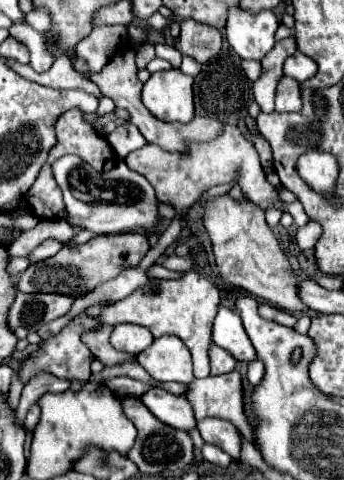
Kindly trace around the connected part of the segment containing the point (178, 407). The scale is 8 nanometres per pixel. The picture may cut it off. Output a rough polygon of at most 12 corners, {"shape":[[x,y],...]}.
{"shape":[[151,387],[139,399],[159,421],[195,427],[185,397]]}

